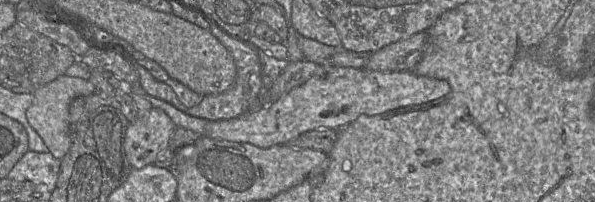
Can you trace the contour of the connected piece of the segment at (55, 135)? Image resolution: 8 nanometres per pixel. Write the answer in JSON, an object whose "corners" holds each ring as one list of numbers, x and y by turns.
{"corners":[[65,74,59,76,34,92,33,103,26,111,26,118,31,127,44,141,49,153,51,153,55,158,61,160,70,148,70,103,76,97,88,96,93,93,95,93,95,88,89,80,79,77,70,77]]}

